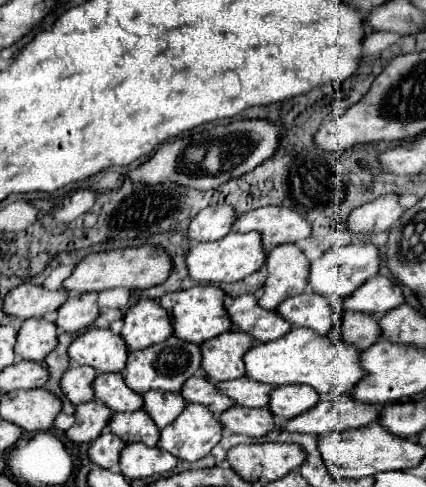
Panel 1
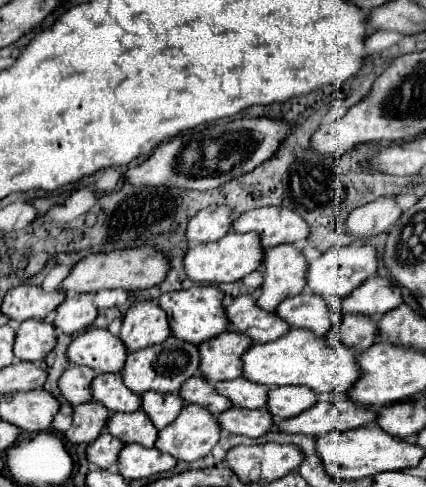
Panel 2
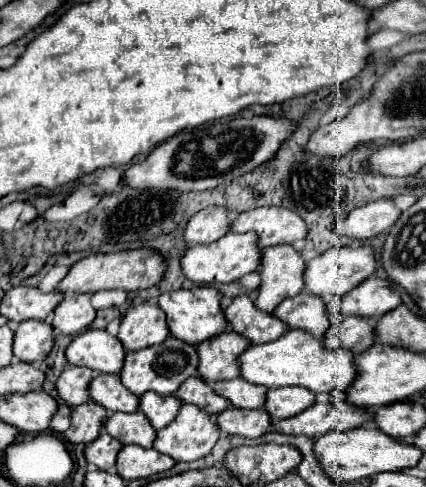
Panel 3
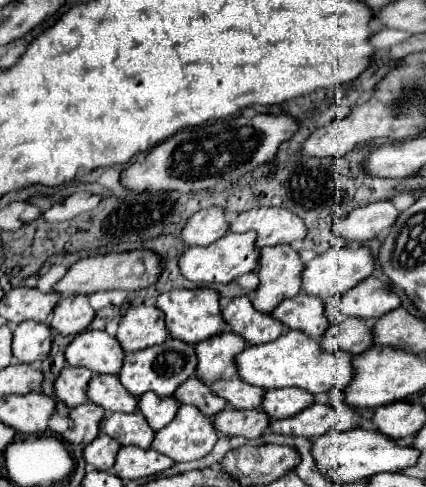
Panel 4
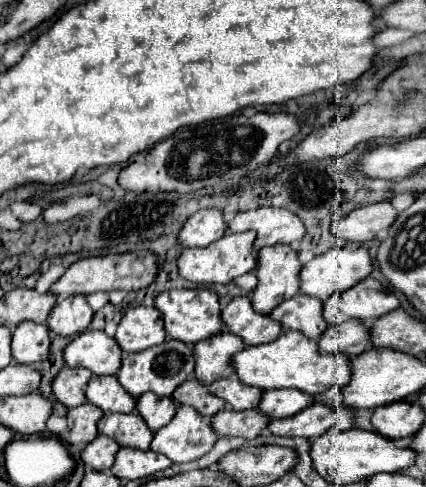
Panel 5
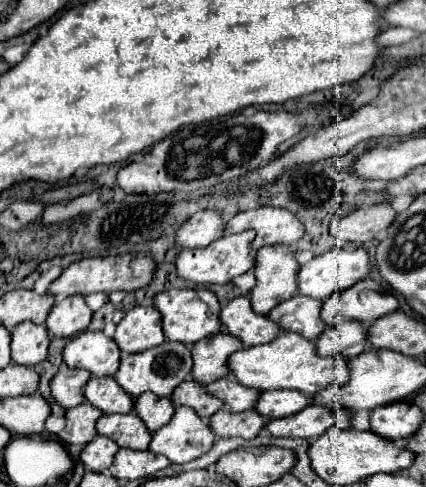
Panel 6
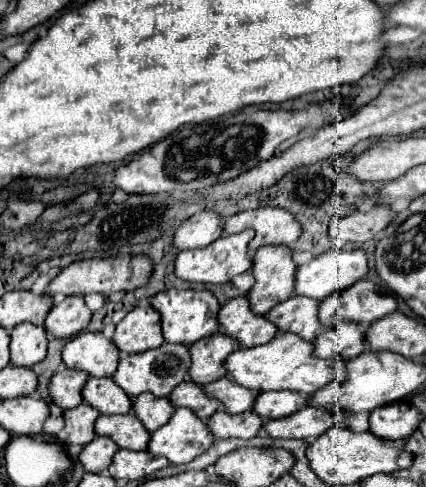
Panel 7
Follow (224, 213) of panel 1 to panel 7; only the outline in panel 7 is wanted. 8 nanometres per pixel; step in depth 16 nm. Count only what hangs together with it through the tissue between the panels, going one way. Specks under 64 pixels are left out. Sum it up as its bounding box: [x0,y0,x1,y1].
[172,210,222,250]

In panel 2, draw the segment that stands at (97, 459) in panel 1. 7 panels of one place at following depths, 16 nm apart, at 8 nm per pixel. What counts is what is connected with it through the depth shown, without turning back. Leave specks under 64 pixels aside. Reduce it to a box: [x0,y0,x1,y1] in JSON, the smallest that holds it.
[86,430,124,470]

